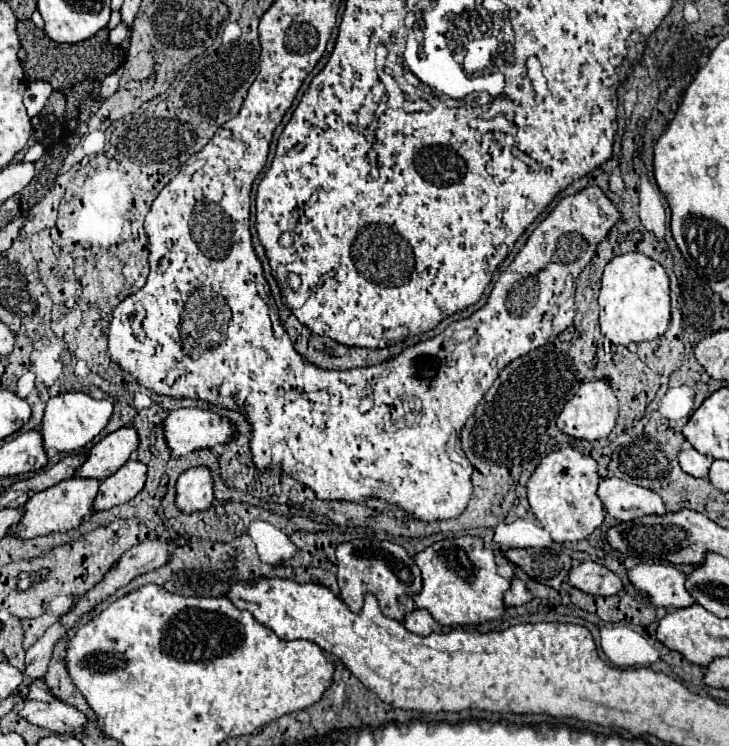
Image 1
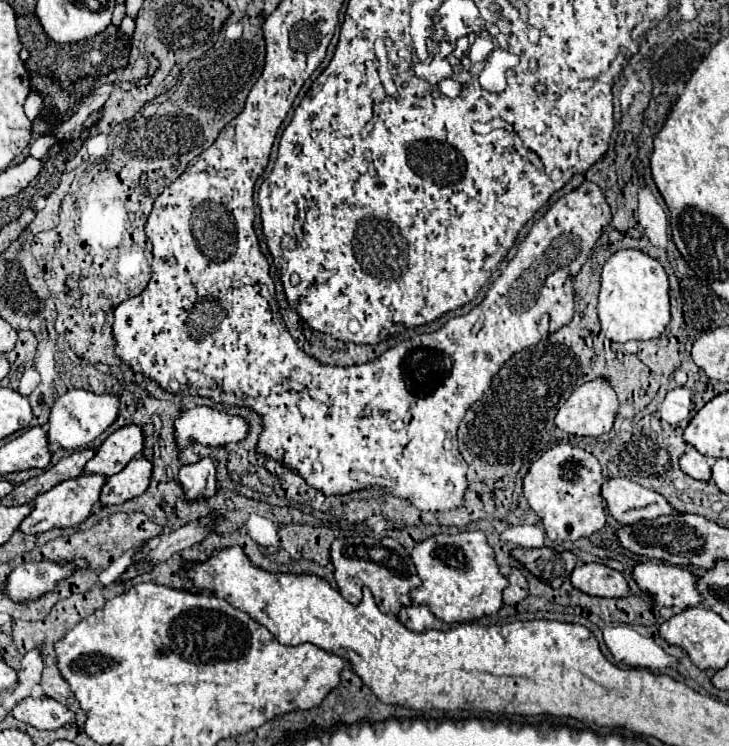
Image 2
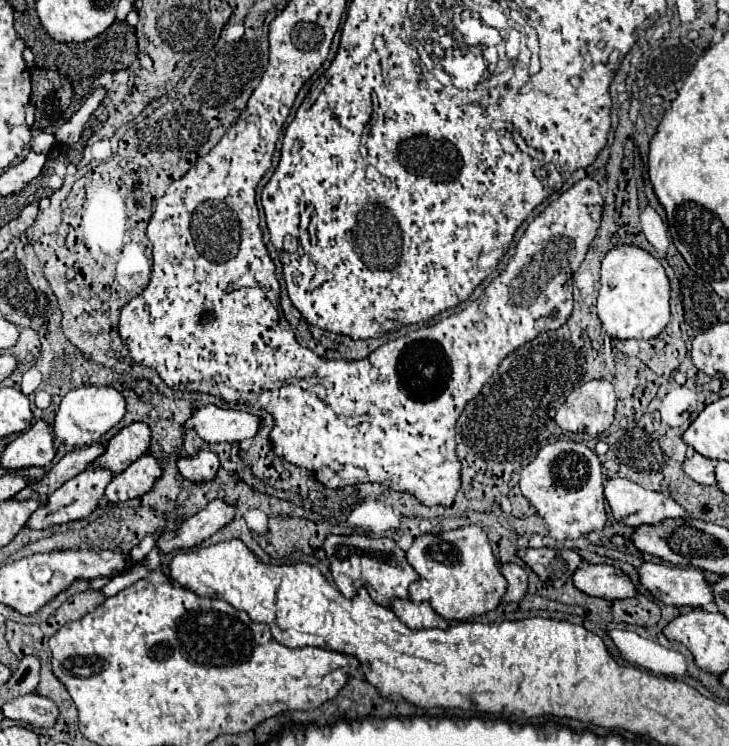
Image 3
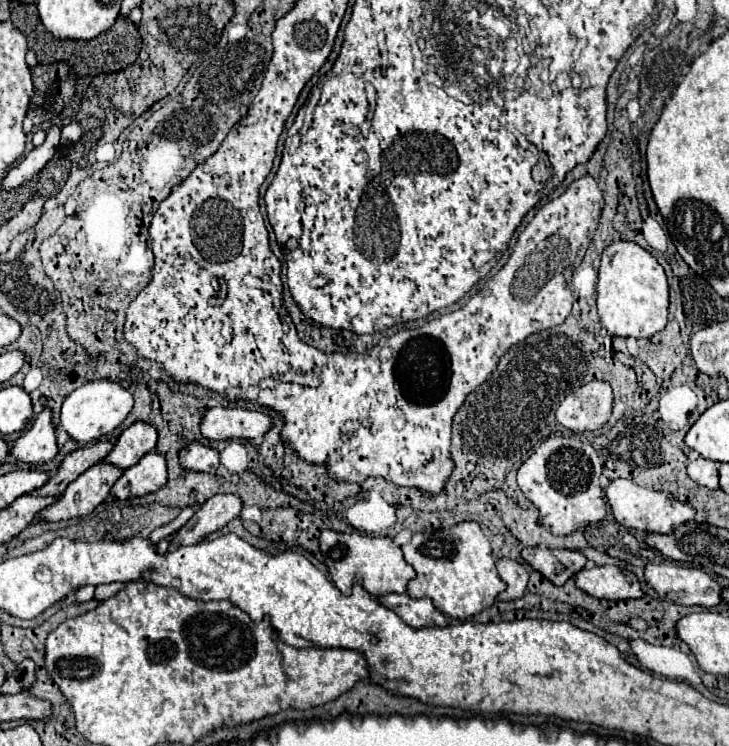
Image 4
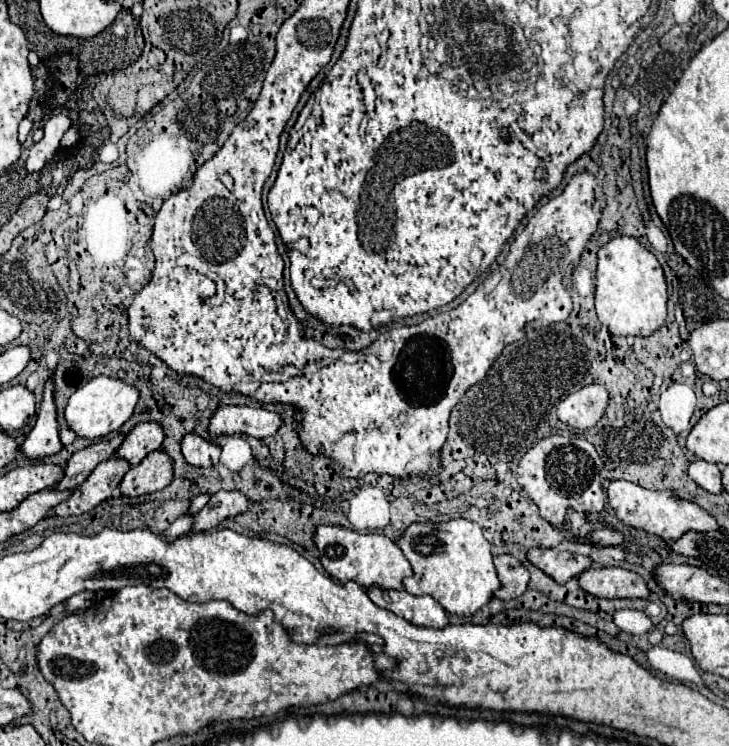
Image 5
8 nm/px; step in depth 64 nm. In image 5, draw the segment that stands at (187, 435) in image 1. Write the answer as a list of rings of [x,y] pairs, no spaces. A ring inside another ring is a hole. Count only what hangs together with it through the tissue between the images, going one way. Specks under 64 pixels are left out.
[[[218,406],[210,418],[208,434],[244,434],[252,438],[268,438],[272,436],[282,424],[280,414],[270,412],[266,408],[254,406]]]

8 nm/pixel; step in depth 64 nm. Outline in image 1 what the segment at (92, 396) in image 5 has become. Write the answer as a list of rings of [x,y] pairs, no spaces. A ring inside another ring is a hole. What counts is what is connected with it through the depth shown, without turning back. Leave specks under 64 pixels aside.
[[[66,392],[48,400],[44,418],[42,418],[42,440],[44,448],[56,448],[58,452],[76,452],[84,448],[94,436],[102,432],[112,414],[112,404],[108,400],[94,400],[84,392]]]

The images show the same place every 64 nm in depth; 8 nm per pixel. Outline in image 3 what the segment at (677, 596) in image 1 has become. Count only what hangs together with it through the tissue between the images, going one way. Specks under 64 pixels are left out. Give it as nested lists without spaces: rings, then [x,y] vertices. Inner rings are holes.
[[[644,562],[638,568],[640,584],[662,604],[676,608],[704,608],[712,604],[712,588],[696,568],[680,568],[666,562]]]

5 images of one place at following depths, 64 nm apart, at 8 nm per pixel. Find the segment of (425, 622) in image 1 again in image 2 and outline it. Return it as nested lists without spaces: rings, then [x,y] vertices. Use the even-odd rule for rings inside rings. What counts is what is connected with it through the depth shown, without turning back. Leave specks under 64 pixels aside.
[[[408,606],[402,608],[398,614],[398,620],[412,632],[426,632],[426,630],[448,630],[450,626],[438,620],[428,606]]]

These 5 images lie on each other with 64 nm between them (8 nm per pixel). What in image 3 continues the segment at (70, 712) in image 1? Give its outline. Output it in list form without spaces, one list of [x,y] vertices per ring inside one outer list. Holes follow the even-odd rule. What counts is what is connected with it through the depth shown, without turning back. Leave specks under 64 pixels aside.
[[[26,694],[20,696],[2,708],[6,718],[12,720],[24,720],[32,724],[34,728],[52,728],[58,720],[58,706],[40,694]]]

